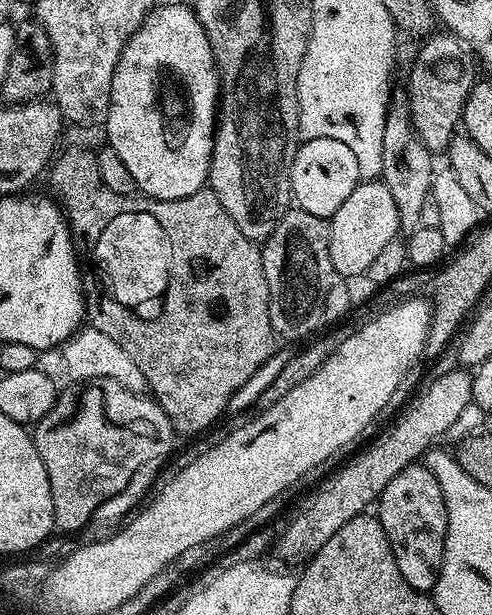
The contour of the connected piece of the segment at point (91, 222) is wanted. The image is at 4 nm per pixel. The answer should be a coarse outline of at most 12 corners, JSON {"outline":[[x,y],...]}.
{"outline":[[60,150],[51,187],[72,236],[94,245],[146,197],[113,193],[96,152]]}

